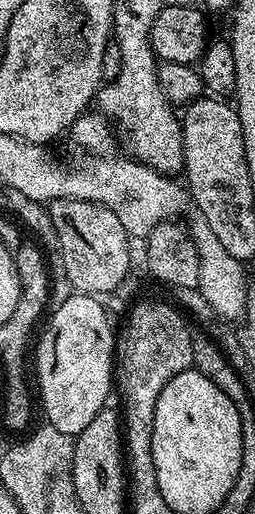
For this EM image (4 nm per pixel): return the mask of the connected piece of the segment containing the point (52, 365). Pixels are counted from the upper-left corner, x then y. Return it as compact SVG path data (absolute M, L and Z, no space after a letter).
M73 292L70 298L65 298L61 303L57 306L57 311L54 312L53 315L50 313L48 315L47 321L44 323L43 329L40 331L39 337L36 339L37 342L37 386L41 389L41 406L45 409L45 418L44 421L48 423L48 425L54 426L59 430L59 432L63 432L70 436L76 436L83 432L83 428L87 428L87 424L89 421L94 418L97 413L103 409L106 409L107 403L105 402L109 398L109 390L111 394L111 387L115 382L115 330L112 330L109 327L109 318L105 315L105 310L100 306L98 299L94 297L94 295Z

